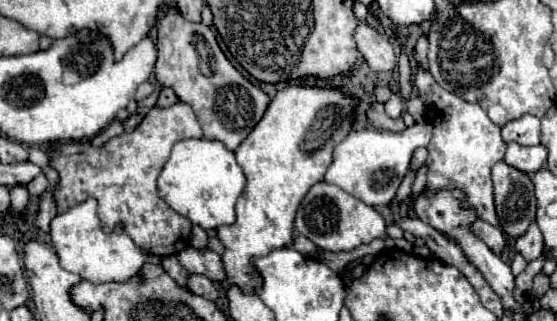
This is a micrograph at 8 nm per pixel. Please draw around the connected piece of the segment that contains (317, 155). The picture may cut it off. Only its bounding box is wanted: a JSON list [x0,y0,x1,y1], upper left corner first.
[218,85,358,293]

